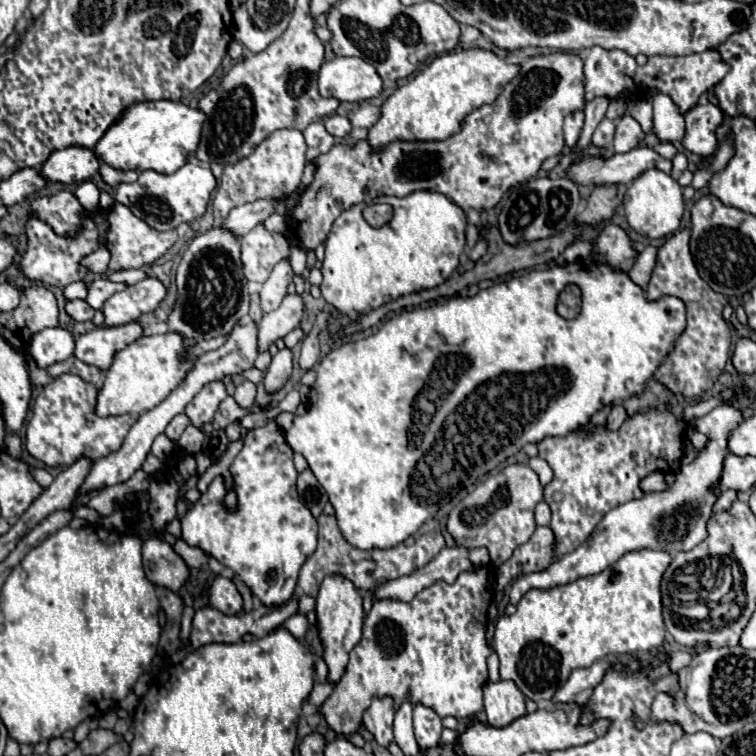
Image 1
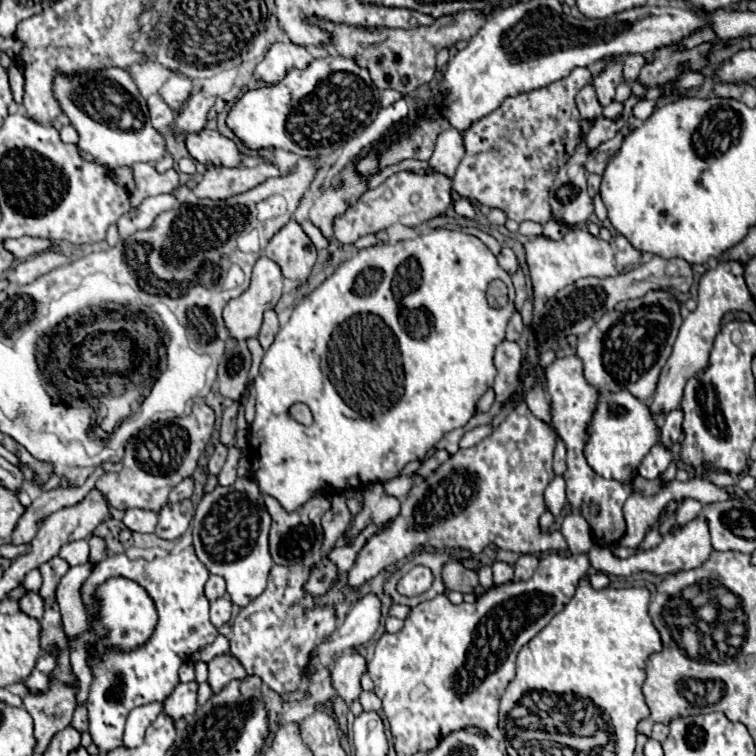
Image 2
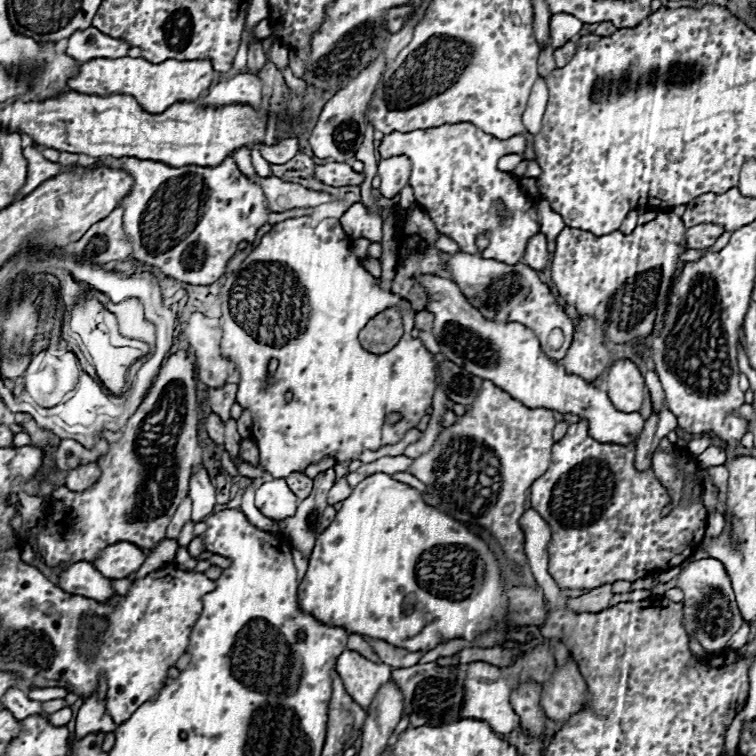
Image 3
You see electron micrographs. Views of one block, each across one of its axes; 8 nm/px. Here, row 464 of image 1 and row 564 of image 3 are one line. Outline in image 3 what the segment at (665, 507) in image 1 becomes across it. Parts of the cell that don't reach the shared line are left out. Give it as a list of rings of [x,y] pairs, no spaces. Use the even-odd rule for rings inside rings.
[[[704,558],[696,562],[688,562],[678,578],[676,578],[676,588],[684,592],[684,628],[688,634],[694,634],[702,648],[706,652],[716,652],[726,648],[726,642],[732,638],[732,634],[740,628],[742,616],[734,600],[734,592],[730,586],[730,578],[720,564],[720,560]]]

